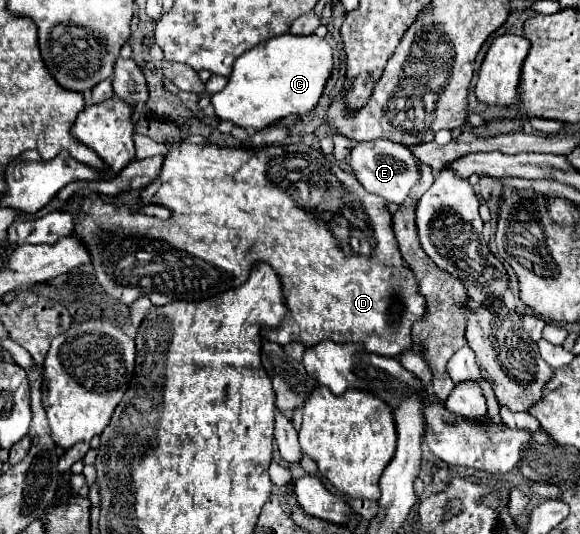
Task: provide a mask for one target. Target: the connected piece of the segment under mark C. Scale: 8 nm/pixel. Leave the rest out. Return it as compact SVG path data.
M278 35L254 45L238 57L228 83L212 95L212 107L220 121L230 121L244 129L264 129L288 115L302 115L316 107L334 65L326 39L316 35Z

